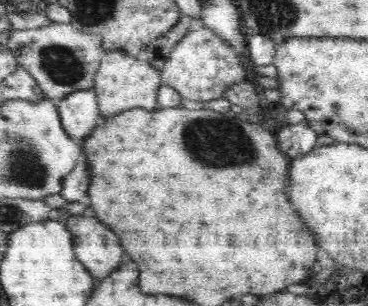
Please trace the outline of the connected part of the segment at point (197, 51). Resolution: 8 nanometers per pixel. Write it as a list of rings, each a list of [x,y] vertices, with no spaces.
[[[207,27],[191,30],[181,38],[165,66],[161,69],[162,84],[177,90],[182,99],[193,102],[207,102],[221,98],[223,91],[231,85],[246,80],[247,72],[244,70],[234,50]]]

